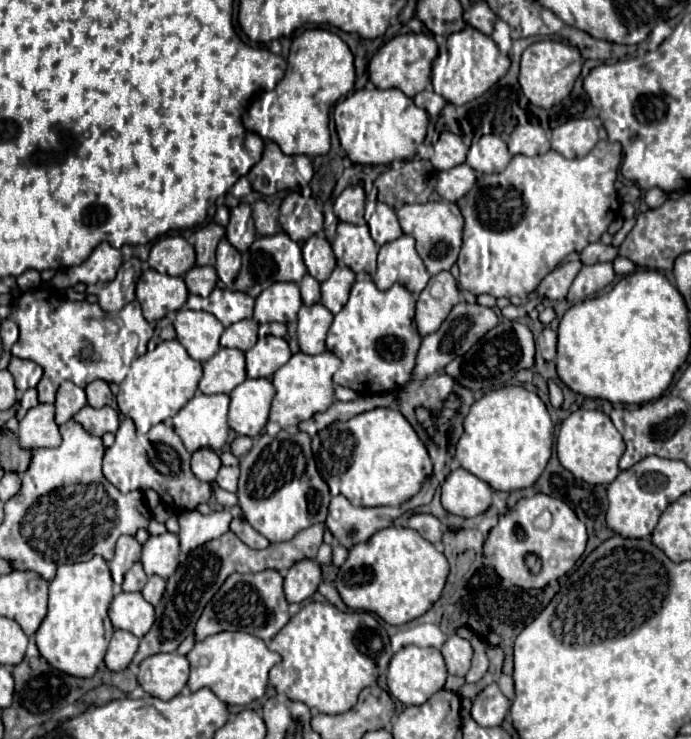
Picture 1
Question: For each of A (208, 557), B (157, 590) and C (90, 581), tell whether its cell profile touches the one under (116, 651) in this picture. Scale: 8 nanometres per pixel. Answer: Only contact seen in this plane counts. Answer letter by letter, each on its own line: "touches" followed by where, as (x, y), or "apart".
A: touches (135, 652)
B: apart
C: touches (107, 646)

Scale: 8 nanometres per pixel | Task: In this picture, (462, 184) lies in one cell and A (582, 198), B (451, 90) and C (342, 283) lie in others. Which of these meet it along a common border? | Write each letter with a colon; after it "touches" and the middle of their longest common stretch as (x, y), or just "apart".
A: touches (470, 189)
B: apart
C: apart

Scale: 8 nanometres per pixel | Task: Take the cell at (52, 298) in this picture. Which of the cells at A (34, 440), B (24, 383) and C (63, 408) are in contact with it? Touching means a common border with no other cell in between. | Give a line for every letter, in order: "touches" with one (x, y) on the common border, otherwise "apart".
A: touches (46, 402)
B: touches (35, 363)
C: touches (69, 381)

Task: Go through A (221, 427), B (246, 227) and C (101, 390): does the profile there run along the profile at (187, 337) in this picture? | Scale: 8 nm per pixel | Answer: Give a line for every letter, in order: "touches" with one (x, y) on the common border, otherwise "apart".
A: apart
B: apart
C: apart

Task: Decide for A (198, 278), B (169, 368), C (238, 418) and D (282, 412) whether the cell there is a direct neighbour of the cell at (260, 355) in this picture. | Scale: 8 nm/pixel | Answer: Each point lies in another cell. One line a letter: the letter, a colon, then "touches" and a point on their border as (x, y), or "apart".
A: apart
B: apart
C: touches (258, 377)
D: touches (281, 366)

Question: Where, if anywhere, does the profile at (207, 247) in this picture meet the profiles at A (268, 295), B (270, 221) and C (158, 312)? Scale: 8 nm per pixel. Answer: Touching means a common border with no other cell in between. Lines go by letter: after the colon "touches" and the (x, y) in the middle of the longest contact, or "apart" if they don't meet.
A: apart
B: apart
C: apart

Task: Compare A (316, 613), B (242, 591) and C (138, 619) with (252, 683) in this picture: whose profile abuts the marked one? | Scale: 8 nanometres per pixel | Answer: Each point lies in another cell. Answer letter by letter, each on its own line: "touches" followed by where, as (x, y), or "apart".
A: touches (275, 664)
B: touches (234, 631)
C: apart

